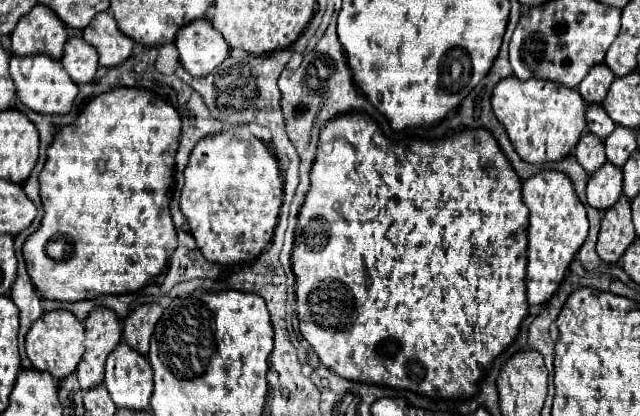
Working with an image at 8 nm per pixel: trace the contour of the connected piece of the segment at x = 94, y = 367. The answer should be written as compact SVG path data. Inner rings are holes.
M97 307L85 321L87 349L77 367L77 379L83 391L103 383L107 355L121 343L121 321L105 307Z

